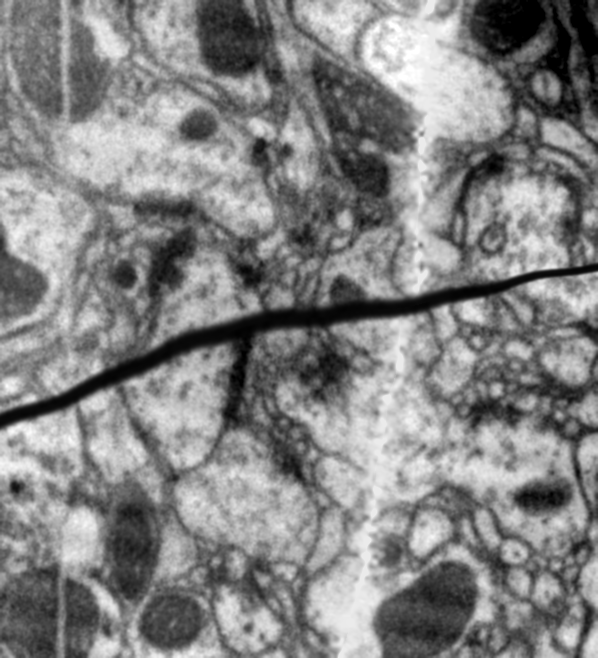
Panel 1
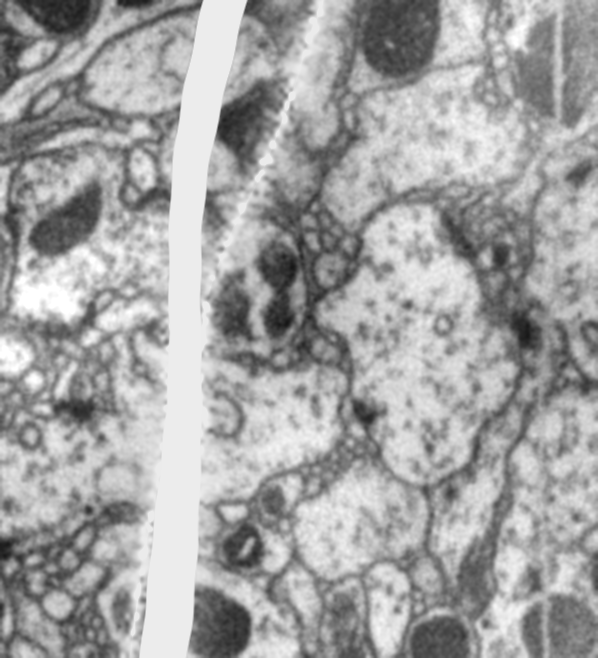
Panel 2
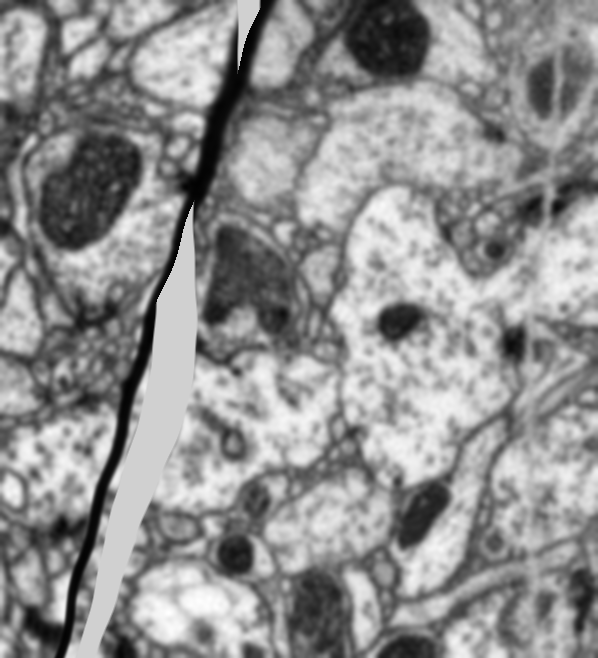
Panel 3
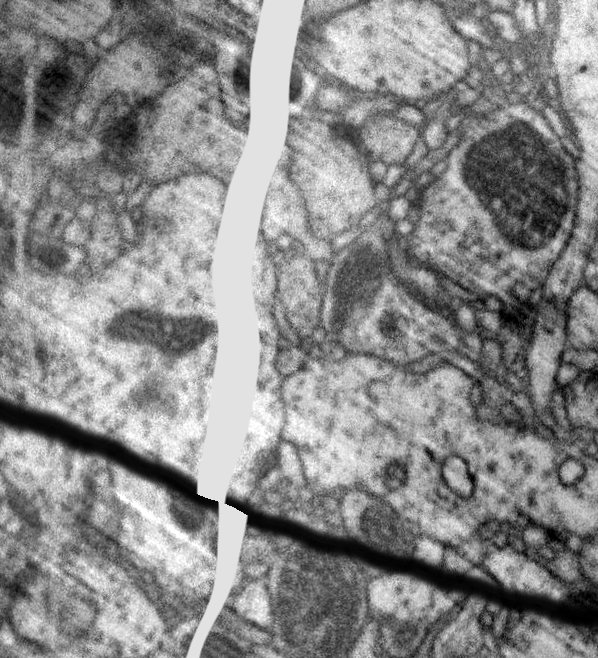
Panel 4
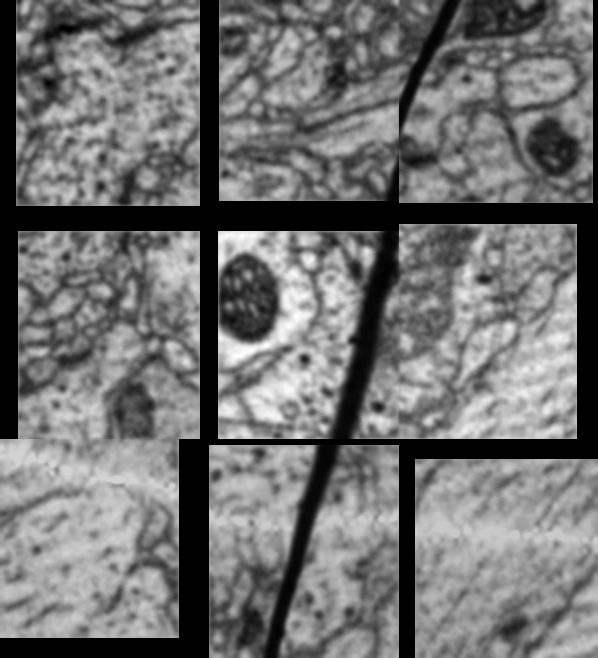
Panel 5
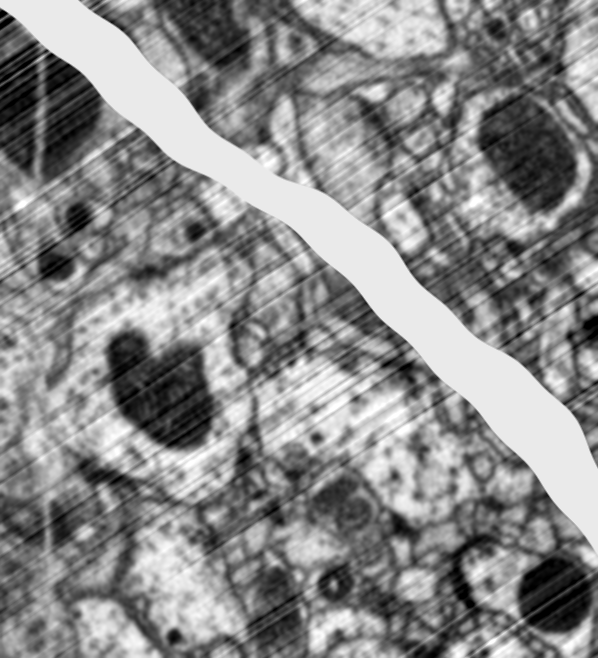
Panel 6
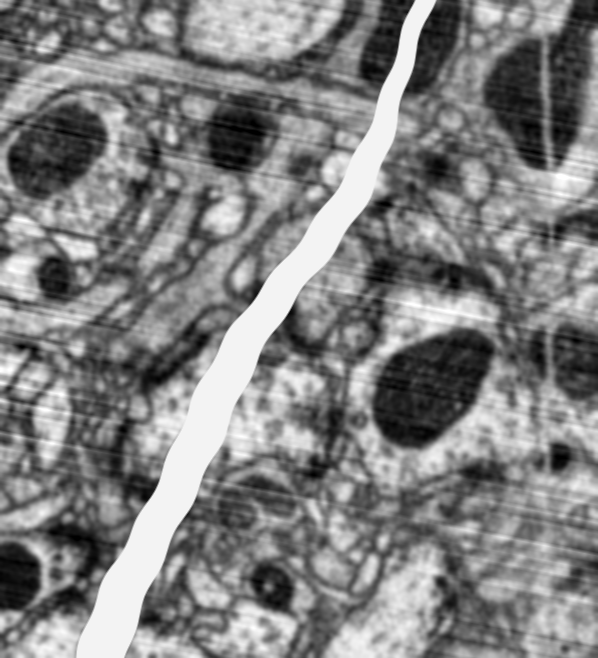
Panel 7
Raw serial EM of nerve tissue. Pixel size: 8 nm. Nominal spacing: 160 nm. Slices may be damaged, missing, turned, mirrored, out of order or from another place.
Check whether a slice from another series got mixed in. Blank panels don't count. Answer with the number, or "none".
5

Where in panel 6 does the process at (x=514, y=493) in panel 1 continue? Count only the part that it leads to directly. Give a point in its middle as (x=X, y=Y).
(x=385, y=420)

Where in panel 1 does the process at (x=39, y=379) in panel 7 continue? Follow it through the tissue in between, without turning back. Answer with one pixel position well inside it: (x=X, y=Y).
(x=590, y=407)

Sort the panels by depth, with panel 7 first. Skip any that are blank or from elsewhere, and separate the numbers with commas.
7, 6, 4, 3, 2, 1

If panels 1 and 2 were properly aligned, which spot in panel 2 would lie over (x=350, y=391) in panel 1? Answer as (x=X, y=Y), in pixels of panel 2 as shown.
(x=265, y=407)

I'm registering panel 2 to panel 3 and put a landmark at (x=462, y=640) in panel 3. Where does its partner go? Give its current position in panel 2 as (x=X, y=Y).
(x=481, y=635)

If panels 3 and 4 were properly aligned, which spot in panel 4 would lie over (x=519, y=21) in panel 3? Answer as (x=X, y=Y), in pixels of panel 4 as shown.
(x=71, y=23)

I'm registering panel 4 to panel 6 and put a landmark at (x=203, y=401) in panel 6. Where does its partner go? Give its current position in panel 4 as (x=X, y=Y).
(x=192, y=400)

